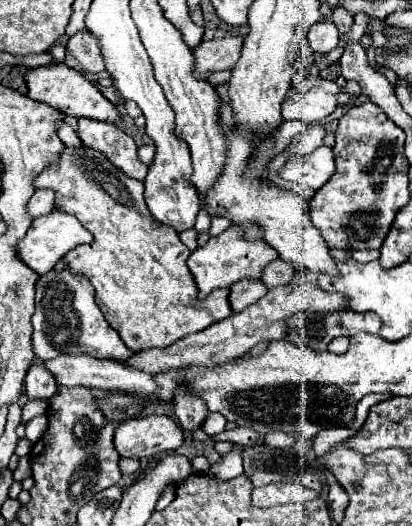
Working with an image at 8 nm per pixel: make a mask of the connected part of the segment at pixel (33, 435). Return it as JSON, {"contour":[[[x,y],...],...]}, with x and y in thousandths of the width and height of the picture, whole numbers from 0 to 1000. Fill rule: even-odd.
{"contour":[[[83,791],[68,806],[63,806],[63,833],[73,840],[92,840],[97,829],[112,817],[112,791]]]}

